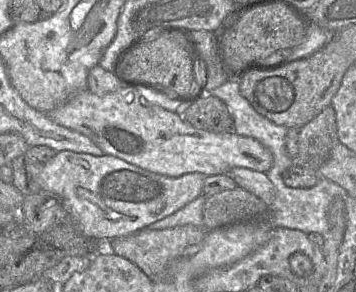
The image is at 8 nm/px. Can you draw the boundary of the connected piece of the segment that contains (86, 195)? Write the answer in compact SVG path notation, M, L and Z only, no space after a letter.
M61 151L43 164L38 175L38 183L42 191L54 193L61 198L63 207L84 234L107 244L114 238L128 236L148 228L153 223L174 214L194 201L202 195L205 177L205 175L195 172L179 177L167 177L107 154L94 156L86 153Z

